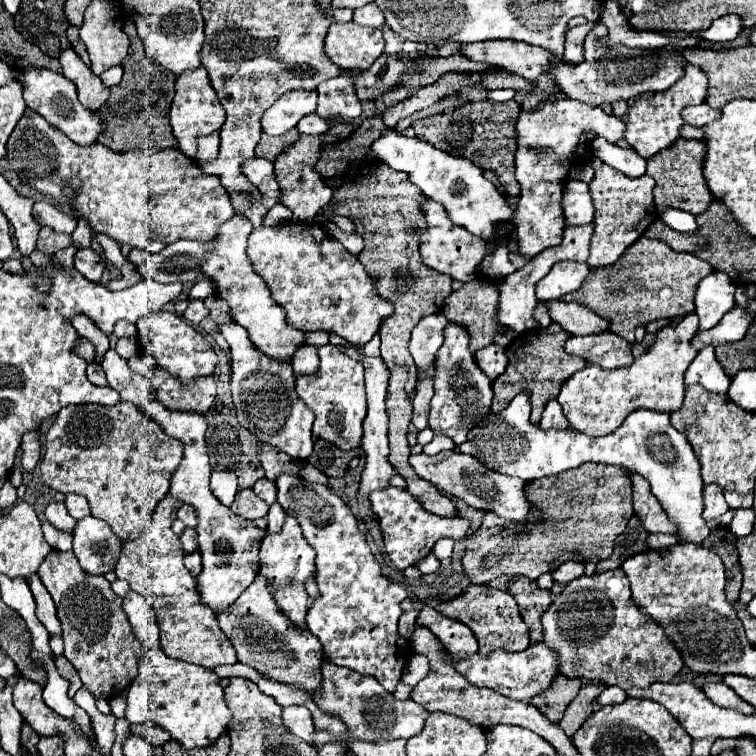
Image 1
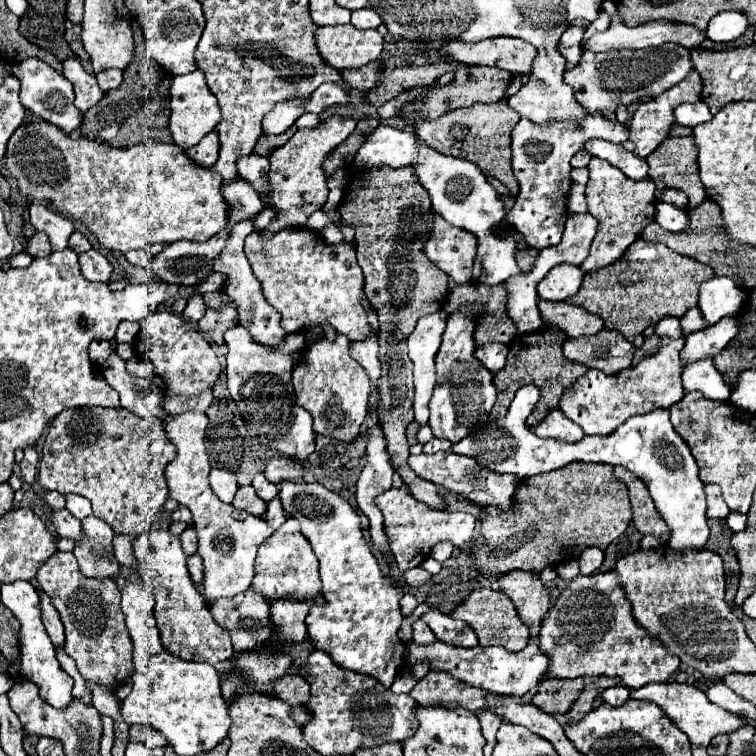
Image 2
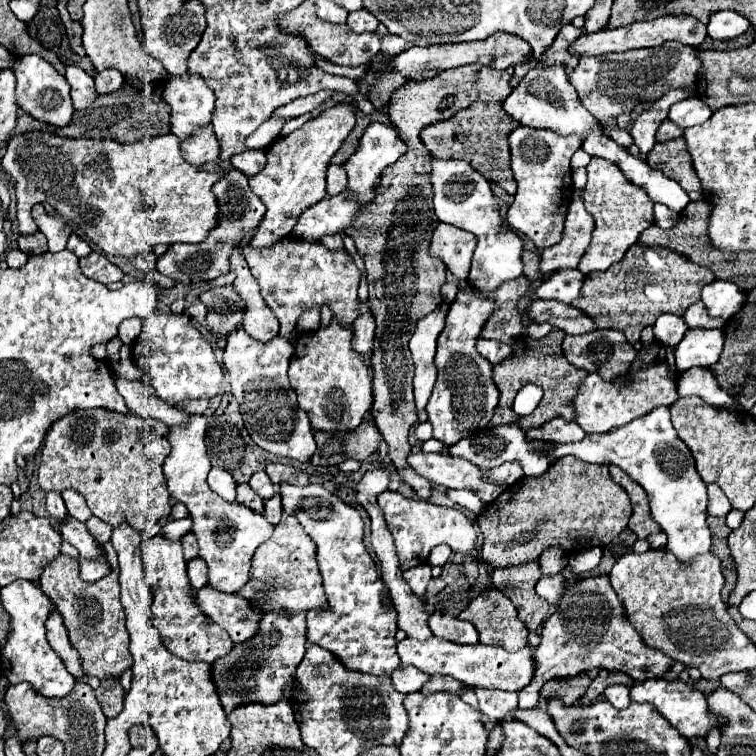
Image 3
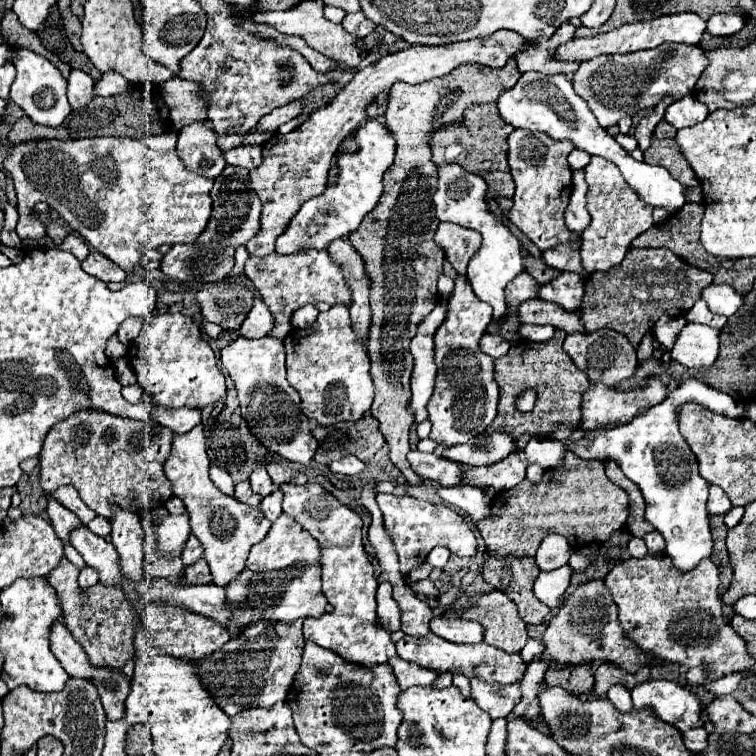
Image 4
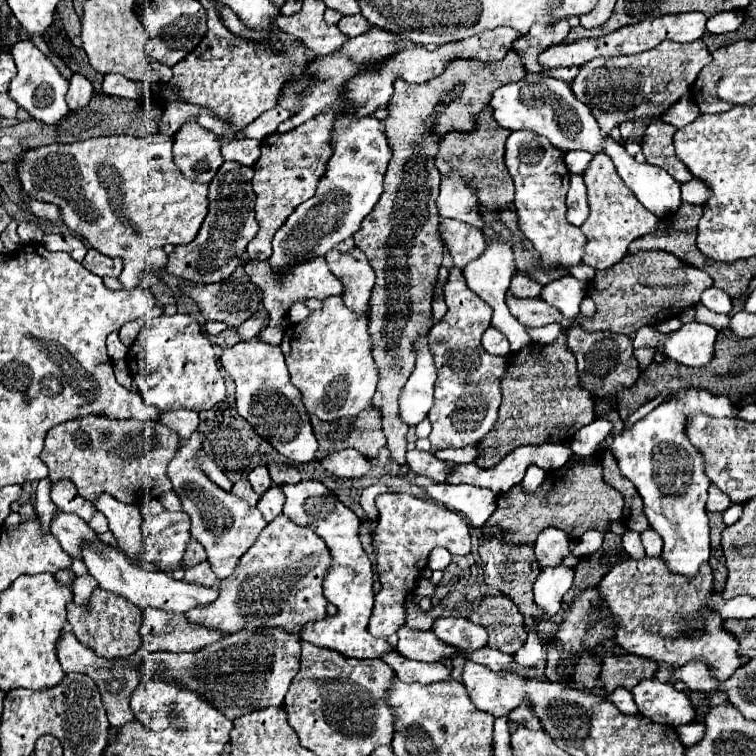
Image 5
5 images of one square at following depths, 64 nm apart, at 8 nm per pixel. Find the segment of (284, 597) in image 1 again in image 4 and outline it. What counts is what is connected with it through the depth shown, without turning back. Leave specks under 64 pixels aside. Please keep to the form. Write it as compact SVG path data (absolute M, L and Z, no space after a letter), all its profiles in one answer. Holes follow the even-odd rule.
M256 622L242 634L230 638L222 650L200 660L186 660L196 668L202 686L208 690L212 700L220 706L226 716L234 716L252 706L270 708L276 702L286 700L294 676L302 660L302 622Z

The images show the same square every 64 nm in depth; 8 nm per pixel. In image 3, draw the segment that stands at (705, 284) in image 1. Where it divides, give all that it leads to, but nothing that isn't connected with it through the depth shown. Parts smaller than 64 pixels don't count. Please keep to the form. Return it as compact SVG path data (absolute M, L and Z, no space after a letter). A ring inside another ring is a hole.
M712 282L702 288L702 302L710 316L732 318L746 302L746 294L742 294L732 282Z

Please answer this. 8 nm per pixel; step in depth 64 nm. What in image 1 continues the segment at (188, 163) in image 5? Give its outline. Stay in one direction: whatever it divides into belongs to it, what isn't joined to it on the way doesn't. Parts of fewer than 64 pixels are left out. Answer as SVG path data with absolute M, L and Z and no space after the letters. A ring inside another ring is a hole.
M212 132L204 138L200 138L198 142L198 152L196 152L196 162L204 164L204 162L212 162L218 154L218 146L220 146L220 138L218 132Z

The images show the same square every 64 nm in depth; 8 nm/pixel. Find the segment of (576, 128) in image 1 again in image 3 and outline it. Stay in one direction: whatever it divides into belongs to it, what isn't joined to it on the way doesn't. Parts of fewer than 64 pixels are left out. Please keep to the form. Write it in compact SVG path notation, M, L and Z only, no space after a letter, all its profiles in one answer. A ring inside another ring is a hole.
M518 126L510 134L510 154L512 172L518 184L514 194L514 204L508 208L508 224L518 232L526 234L538 250L554 246L562 240L566 210L572 200L572 168L570 156L580 148L582 138L578 136L556 136L550 130L536 130ZM616 128L616 130L612 130L612 132L606 132L606 130L604 130L604 134L610 136L614 142L618 142L618 144L624 146L624 148L628 148L628 146L632 144L632 136L630 136L630 132L626 132L626 130L620 130L620 128Z

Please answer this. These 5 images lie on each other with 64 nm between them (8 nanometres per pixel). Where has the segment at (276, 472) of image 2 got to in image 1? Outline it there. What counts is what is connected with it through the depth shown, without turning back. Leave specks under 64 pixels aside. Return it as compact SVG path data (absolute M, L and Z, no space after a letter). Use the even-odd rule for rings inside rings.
M266 444L262 446L260 462L262 462L262 468L266 470L268 480L276 480L280 474L296 474L298 476L298 472L300 472L300 466L296 460L288 458L284 452L274 450Z

